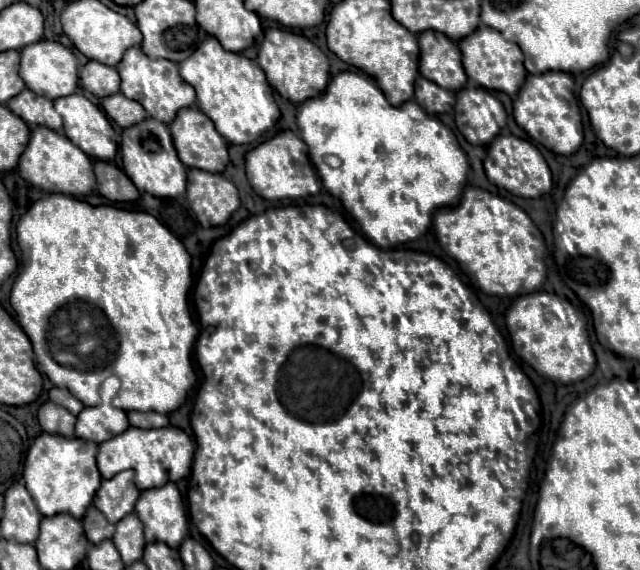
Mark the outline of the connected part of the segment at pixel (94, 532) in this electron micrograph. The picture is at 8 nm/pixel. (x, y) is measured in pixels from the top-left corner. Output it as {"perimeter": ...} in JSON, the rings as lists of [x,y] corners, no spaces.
{"perimeter":[[[89,507],[87,515],[83,517],[83,529],[85,529],[85,535],[91,543],[101,543],[105,539],[111,539],[113,537],[113,531],[115,531],[115,525],[109,523],[105,519],[105,515],[101,515],[101,511],[97,511],[95,507]]]}

